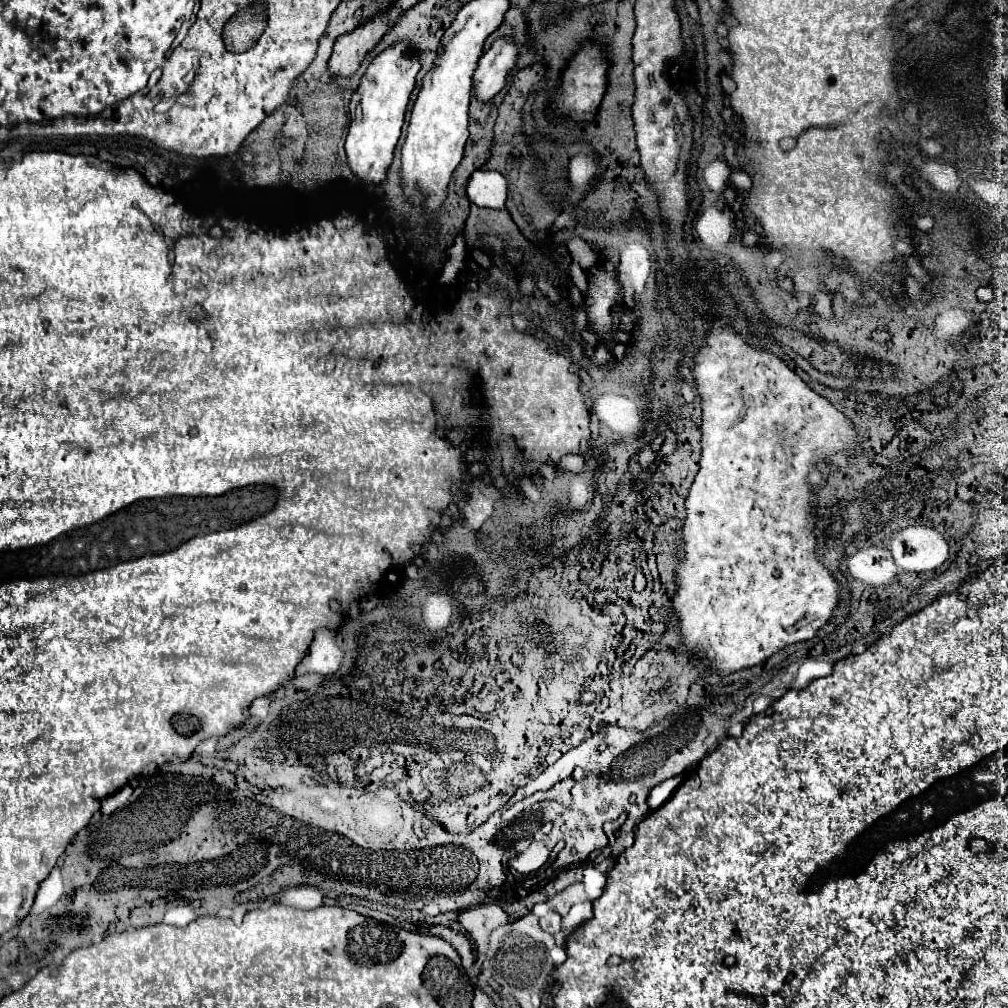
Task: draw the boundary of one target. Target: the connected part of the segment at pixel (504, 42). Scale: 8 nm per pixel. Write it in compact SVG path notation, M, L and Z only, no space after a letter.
M498 39L478 61L478 67L474 71L474 97L480 103L490 101L504 85L506 75L514 67L514 61L518 57L518 49L508 39Z

